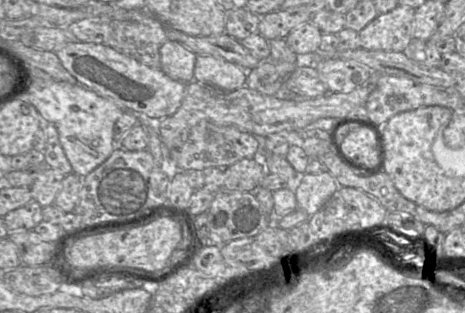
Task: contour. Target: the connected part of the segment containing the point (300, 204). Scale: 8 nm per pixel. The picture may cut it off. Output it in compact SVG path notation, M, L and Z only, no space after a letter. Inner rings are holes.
M328 172L319 174L303 174L295 189L297 209L313 215L339 189L334 177Z

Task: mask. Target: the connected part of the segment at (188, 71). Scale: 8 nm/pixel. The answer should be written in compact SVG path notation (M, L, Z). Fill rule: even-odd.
M167 40L160 48L160 69L173 80L189 83L194 79L196 58L184 45Z

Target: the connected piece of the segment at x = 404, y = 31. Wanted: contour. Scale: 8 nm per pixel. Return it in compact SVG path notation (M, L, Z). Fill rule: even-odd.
M398 5L384 14L378 14L358 32L359 47L365 50L404 52L414 39L414 9Z

